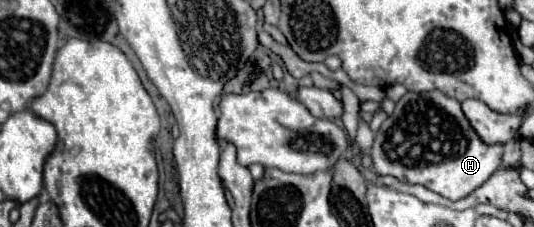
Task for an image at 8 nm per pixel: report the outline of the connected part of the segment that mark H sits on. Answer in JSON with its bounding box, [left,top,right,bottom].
[371,91,503,201]

